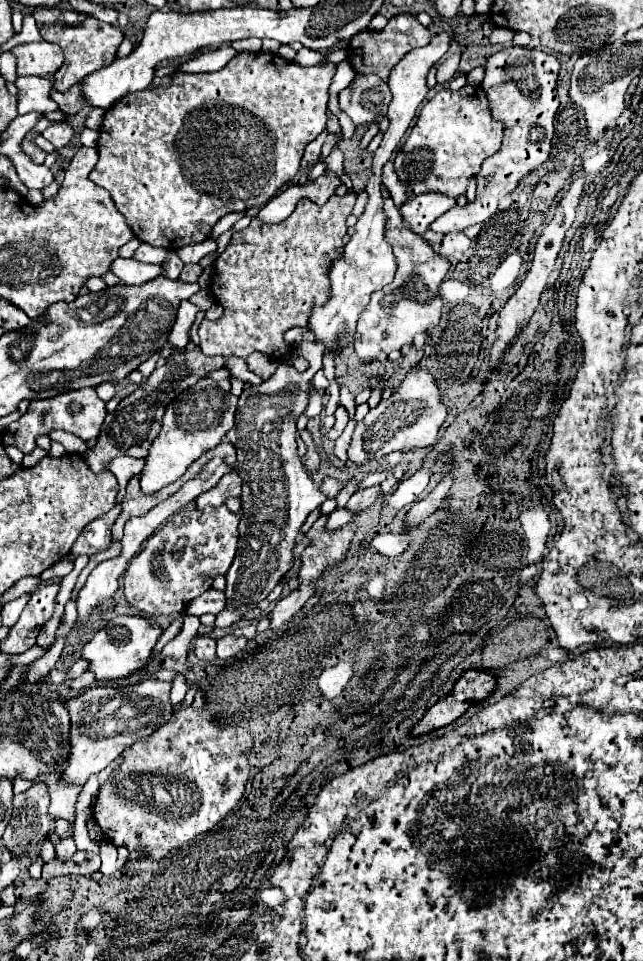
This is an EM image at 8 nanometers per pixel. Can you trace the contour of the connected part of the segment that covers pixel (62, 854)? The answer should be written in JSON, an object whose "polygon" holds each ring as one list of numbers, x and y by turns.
{"polygon":[[52,837,52,843,54,843,54,847,56,847,56,857,60,857,60,859,70,859,70,857,78,851,72,837,68,837,68,839]]}

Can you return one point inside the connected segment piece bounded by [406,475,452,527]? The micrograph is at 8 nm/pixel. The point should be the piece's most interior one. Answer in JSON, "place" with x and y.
{"place":[422,509]}

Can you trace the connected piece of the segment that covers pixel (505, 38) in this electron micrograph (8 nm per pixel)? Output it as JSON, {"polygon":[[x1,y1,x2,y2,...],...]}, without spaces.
{"polygon":[[496,27,492,31,492,35,490,35,490,43,494,43,494,45,510,45,512,43,512,37,514,37,514,31]]}

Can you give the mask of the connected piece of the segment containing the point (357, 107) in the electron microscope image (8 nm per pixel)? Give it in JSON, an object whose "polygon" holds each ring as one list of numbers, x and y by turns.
{"polygon":[[372,73,356,75,356,79,340,91,340,107,356,125,380,123,386,117,390,101,392,95,386,81]]}

